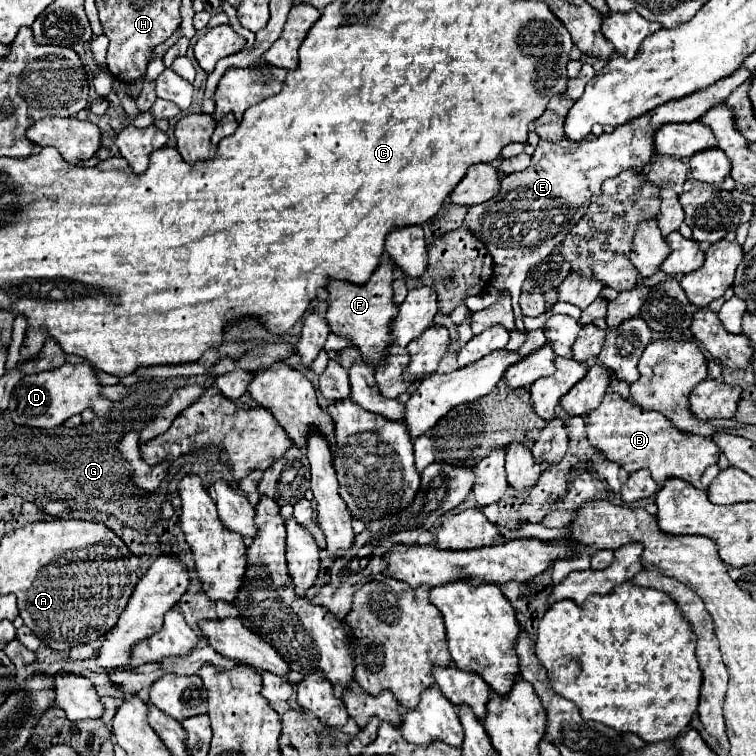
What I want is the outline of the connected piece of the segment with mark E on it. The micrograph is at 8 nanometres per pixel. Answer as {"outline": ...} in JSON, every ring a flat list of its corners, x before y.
{"outline":[[737,69,723,81,717,81,715,85,701,89,691,97,683,97,683,101,669,101,667,105,659,105,659,109,643,113,641,117,617,127,613,133,603,133,599,137,589,135,579,143,567,141,561,127,561,117,565,117,573,101,565,95,553,97,545,113,539,117,539,121,535,121,539,145,531,157,533,165,529,165,525,171,505,175,501,179,499,195,491,197,491,201,469,207,463,219,463,227,469,229,489,249,493,257,495,265,491,285,495,289,511,291,511,301,519,301,529,269,543,261,563,241,567,229,579,221,579,215,585,213,587,203,599,195,601,183,609,177,619,175,627,167,641,169,651,159,651,155,655,153,651,145,651,135,655,133,655,129,659,129,659,125,697,121,713,105,723,103,729,93,749,77,751,71]]}

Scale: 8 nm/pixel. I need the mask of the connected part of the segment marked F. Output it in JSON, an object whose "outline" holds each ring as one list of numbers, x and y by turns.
{"outline":[[385,255,365,285,355,285,355,283,339,281,339,279,327,281,329,307,327,307,325,319,331,327,331,331,351,339,351,343,359,347,365,361,373,363,373,365,375,365,375,361,381,361,385,357,387,341,391,341,389,323,397,315,397,305,393,303,393,291,391,291,393,267,395,265,393,265,391,257]]}

